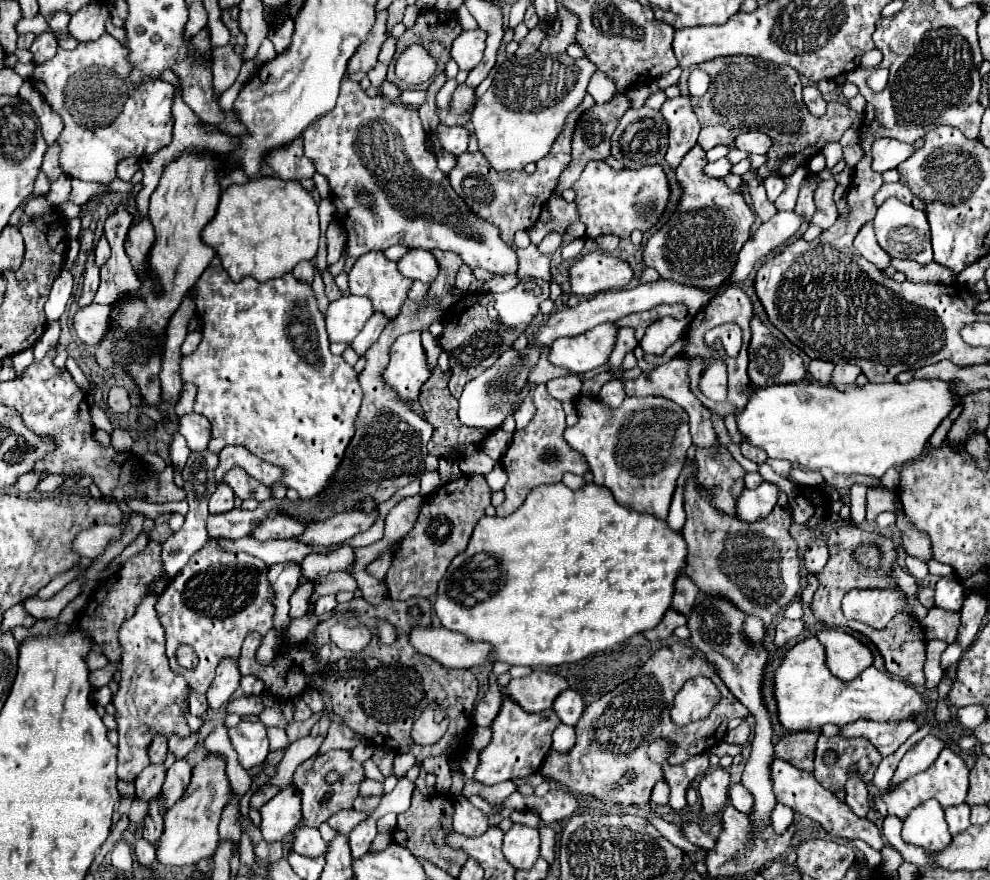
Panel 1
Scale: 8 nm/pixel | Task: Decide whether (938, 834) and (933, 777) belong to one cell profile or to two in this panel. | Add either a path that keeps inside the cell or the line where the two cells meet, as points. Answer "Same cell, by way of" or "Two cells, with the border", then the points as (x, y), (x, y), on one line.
Two cells, with the border (903, 820), (909, 816), (913, 809), (925, 804), (925, 801), (928, 800), (939, 801), (944, 810)

